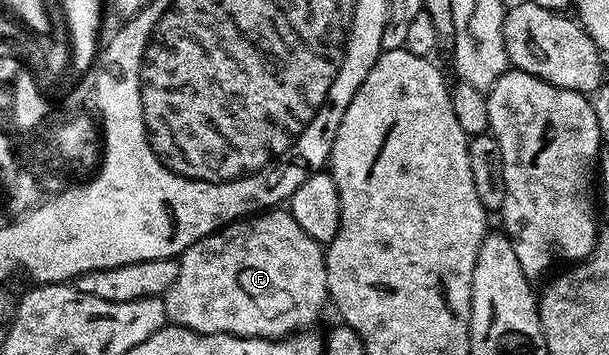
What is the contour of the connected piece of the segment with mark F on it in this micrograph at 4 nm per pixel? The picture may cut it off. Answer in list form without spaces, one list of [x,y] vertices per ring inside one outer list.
[[[268,209],[250,217],[237,219],[234,223],[228,223],[226,227],[221,227],[201,241],[189,245],[189,249],[185,249],[182,255],[178,256],[178,260],[177,281],[173,281],[173,285],[167,290],[167,294],[162,296],[165,313],[174,326],[188,327],[202,335],[225,333],[226,335],[244,335],[249,339],[278,339],[298,330],[310,328],[314,324],[311,322],[318,317],[323,302],[326,304],[329,299],[324,244],[317,242],[313,237],[309,237],[309,233],[305,233],[305,229],[301,229],[301,225],[297,225],[297,221],[287,209]]]

